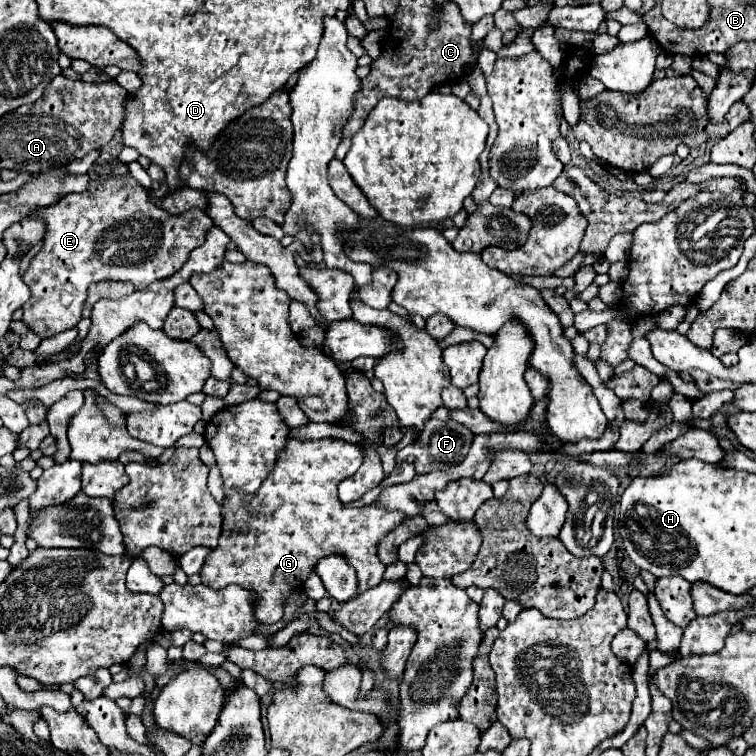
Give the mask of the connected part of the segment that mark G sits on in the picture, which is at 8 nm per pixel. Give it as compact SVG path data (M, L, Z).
M289 439L287 447L283 447L283 455L279 455L279 463L275 463L275 471L263 481L263 487L255 491L255 495L243 495L243 491L225 491L225 499L221 503L223 517L223 533L217 549L213 549L203 567L201 579L205 585L213 589L221 589L227 585L239 585L255 593L255 619L263 625L277 623L283 617L283 607L293 591L303 589L307 577L315 571L319 559L327 555L343 555L349 565L357 571L359 593L381 583L385 573L385 565L377 557L379 541L393 531L407 515L401 511L387 511L372 505L363 507L345 507L337 497L337 485L351 477L363 463L363 447L355 443L347 443L343 439L319 439L319 441L297 441Z

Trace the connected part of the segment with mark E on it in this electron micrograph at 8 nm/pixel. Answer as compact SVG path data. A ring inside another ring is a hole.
M127 175L127 179L89 181L87 191L65 195L59 203L39 209L35 215L47 221L47 231L43 239L45 251L35 255L31 267L23 277L23 281L31 289L31 299L23 305L23 323L27 325L29 331L37 333L41 339L49 339L57 333L77 327L77 323L81 321L81 309L87 299L87 287L91 283L113 279L113 281L131 281L137 289L149 287L153 281L165 279L173 275L179 267L183 267L183 263L189 259L189 253L195 247L203 245L207 231L213 227L211 217L199 209L187 211L185 215L179 217L159 209L149 199L145 187L139 185L137 179L131 175Z

